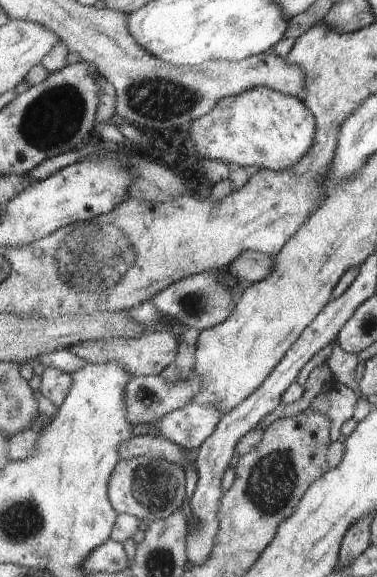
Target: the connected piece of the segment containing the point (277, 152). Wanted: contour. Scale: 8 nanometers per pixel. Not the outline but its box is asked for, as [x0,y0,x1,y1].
[191,86,318,171]

